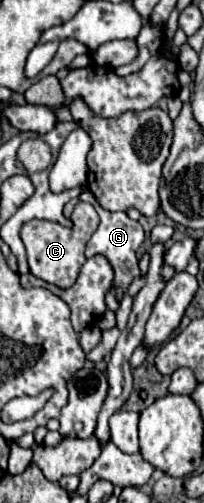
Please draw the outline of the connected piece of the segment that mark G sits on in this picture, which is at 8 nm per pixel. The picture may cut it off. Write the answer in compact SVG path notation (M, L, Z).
M84 190L78 198L72 198L72 200L64 206L64 216L66 216L66 218L72 214L72 208L76 206L78 200L90 202L90 204L96 208L98 216L100 216L100 226L98 226L98 230L92 234L92 238L90 238L90 242L88 242L88 246L86 246L86 258L96 256L96 254L106 256L106 260L110 262L110 266L112 266L112 270L114 270L114 286L112 286L112 290L116 292L116 300L120 302L120 300L122 300L122 294L126 292L126 288L130 286L130 282L140 276L136 250L146 238L145 231L140 223L130 219L126 212L109 212L104 210L104 208L98 204L98 200L92 196L90 190Z

